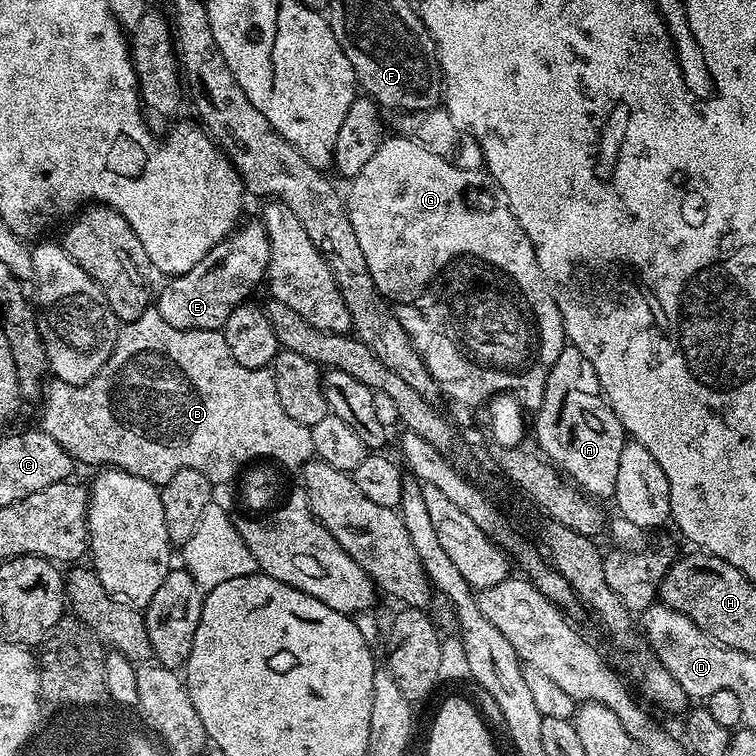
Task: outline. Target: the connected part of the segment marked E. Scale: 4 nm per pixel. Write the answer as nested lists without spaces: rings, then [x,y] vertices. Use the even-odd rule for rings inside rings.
[[[259,219],[241,223],[222,242],[215,244],[190,271],[181,276],[171,277],[164,289],[159,289],[154,300],[154,310],[170,322],[178,330],[220,330],[230,316],[231,312],[249,299],[251,292],[256,287],[265,283],[268,274],[268,263],[270,262],[270,242],[264,232],[264,225]]]

